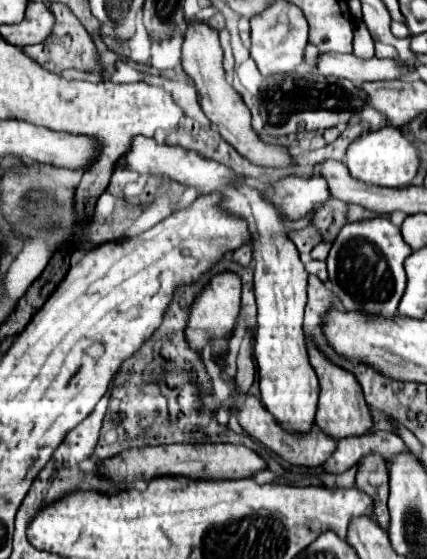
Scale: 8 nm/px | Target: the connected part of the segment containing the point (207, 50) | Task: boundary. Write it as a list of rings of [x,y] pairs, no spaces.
[[[186,20],[186,32],[184,32],[184,46],[182,46],[182,66],[184,72],[194,80],[202,100],[202,110],[208,116],[208,120],[212,122],[212,126],[220,132],[220,136],[232,144],[244,158],[248,158],[250,162],[258,164],[258,166],[270,166],[270,168],[288,168],[294,164],[292,156],[288,154],[288,150],[284,146],[274,146],[274,144],[266,144],[260,140],[260,136],[254,132],[252,128],[252,120],[250,120],[250,110],[244,104],[244,100],[240,98],[240,94],[228,86],[228,82],[224,80],[224,68],[222,68],[222,46],[218,40],[218,30],[210,28],[204,22],[190,22]]]

